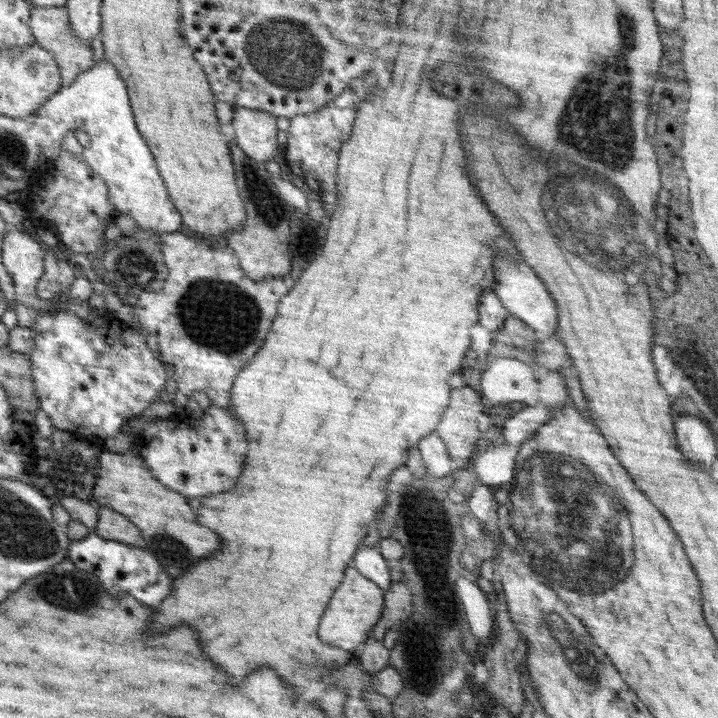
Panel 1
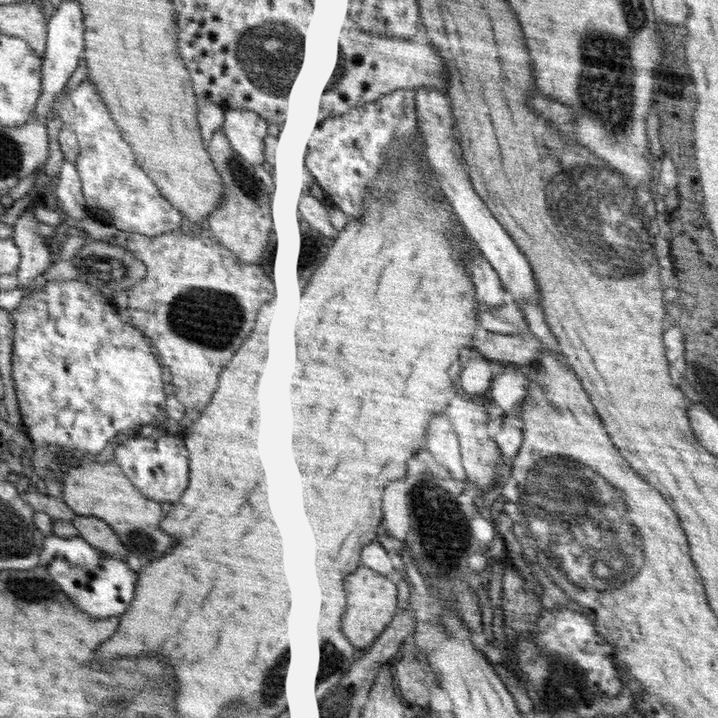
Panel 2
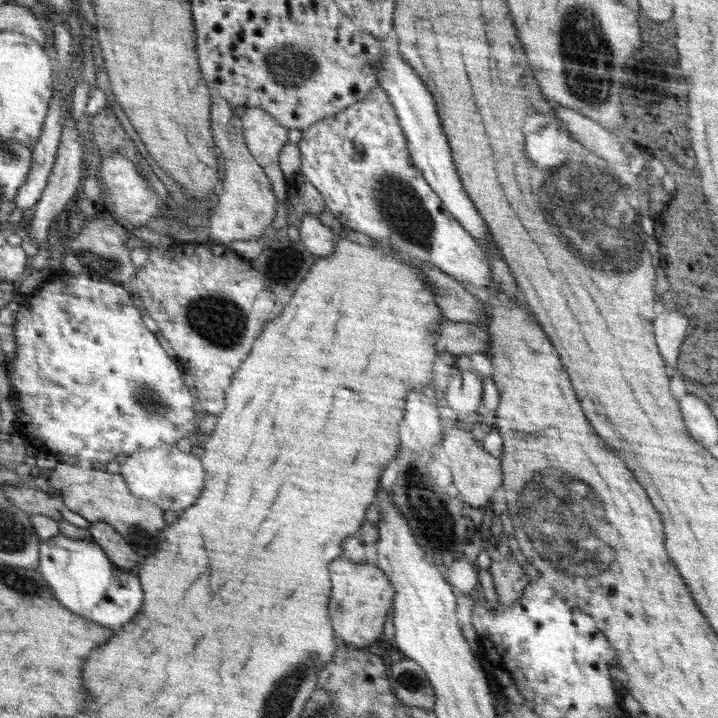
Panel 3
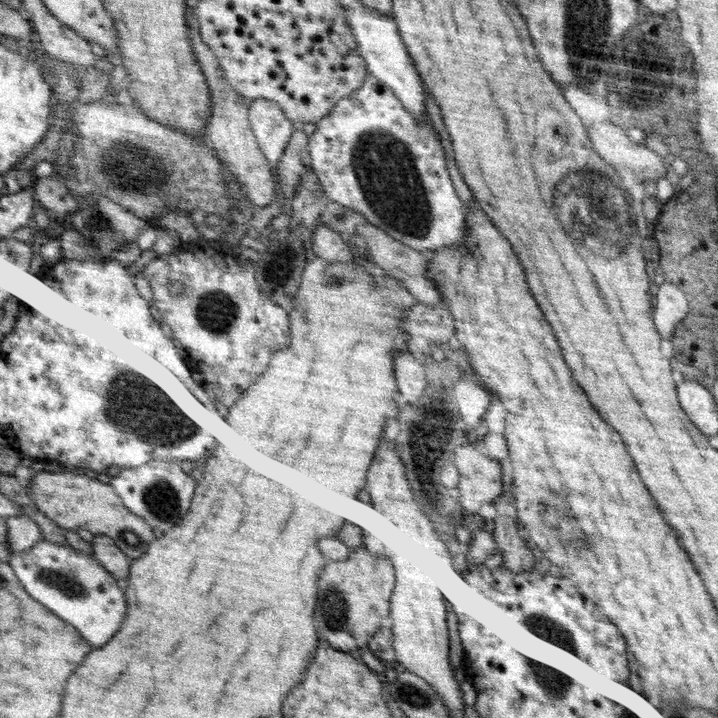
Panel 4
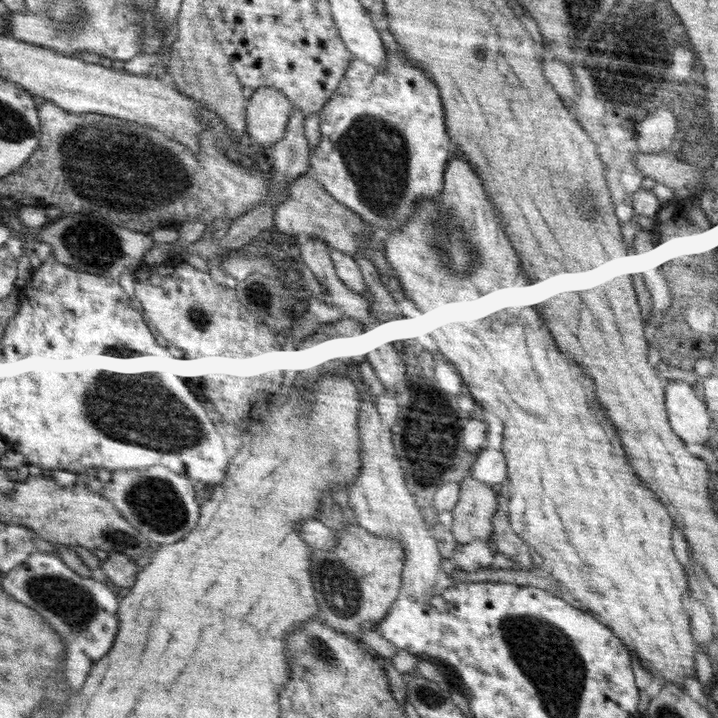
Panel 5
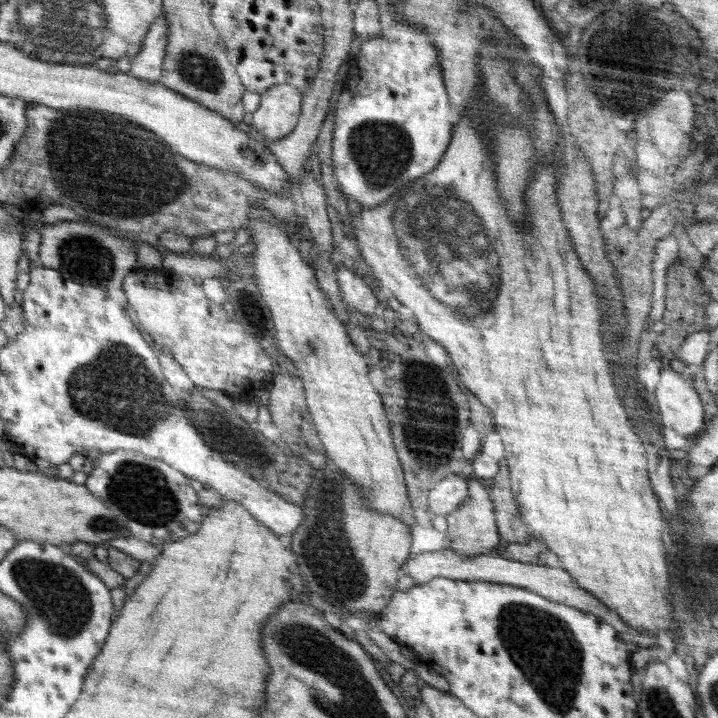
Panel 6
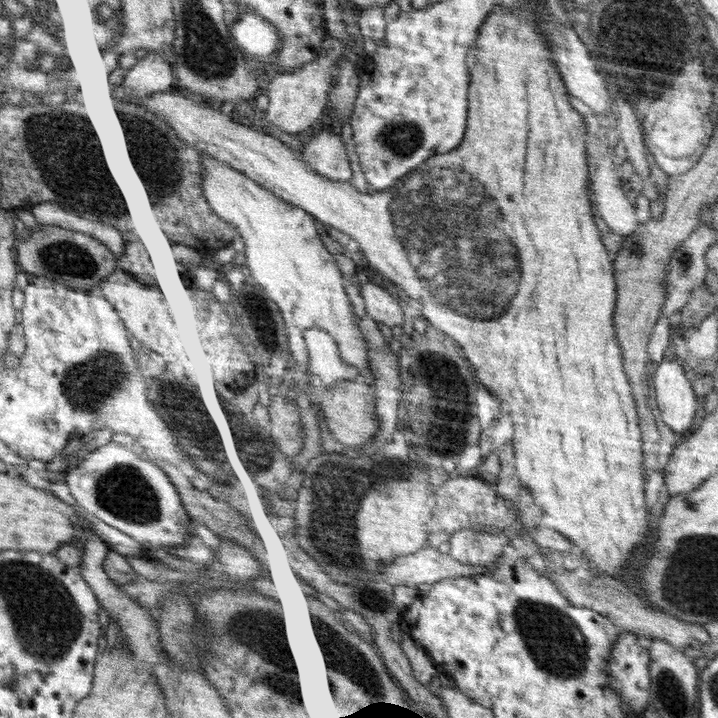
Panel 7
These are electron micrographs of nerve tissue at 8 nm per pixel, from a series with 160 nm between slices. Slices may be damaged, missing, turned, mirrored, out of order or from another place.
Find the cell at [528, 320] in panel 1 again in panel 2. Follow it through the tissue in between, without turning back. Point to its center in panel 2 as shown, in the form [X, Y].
[436, 126]

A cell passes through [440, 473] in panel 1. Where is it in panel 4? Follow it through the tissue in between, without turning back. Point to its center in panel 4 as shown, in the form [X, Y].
[411, 375]

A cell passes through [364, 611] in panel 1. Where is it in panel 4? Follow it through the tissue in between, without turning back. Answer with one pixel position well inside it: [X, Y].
[355, 595]

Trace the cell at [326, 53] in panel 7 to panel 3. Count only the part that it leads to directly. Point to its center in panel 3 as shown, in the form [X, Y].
[266, 137]

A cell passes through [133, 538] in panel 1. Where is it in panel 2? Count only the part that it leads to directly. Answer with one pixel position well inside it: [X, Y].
[95, 531]

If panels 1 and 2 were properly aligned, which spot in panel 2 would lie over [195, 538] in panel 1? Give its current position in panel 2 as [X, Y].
[181, 538]

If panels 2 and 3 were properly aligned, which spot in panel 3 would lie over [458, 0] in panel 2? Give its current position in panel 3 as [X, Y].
[443, 0]

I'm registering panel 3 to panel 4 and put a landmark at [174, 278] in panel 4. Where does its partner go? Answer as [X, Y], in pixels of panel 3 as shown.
[168, 287]

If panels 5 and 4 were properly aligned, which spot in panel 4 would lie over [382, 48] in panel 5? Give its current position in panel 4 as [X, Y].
[388, 48]

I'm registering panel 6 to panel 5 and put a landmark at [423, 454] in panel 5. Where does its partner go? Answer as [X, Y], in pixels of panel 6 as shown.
[422, 445]

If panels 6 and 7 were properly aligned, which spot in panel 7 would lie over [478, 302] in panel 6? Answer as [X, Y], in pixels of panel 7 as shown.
[491, 297]

